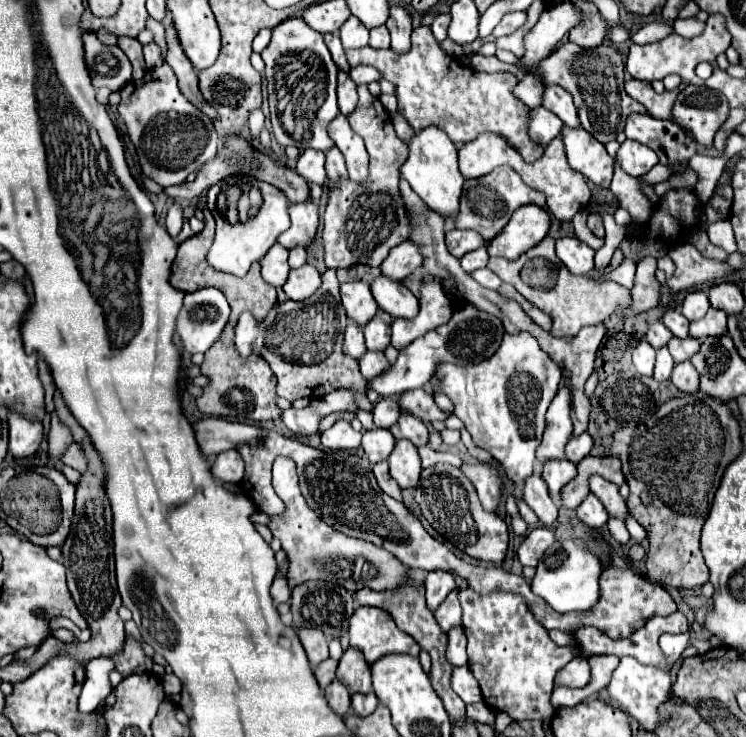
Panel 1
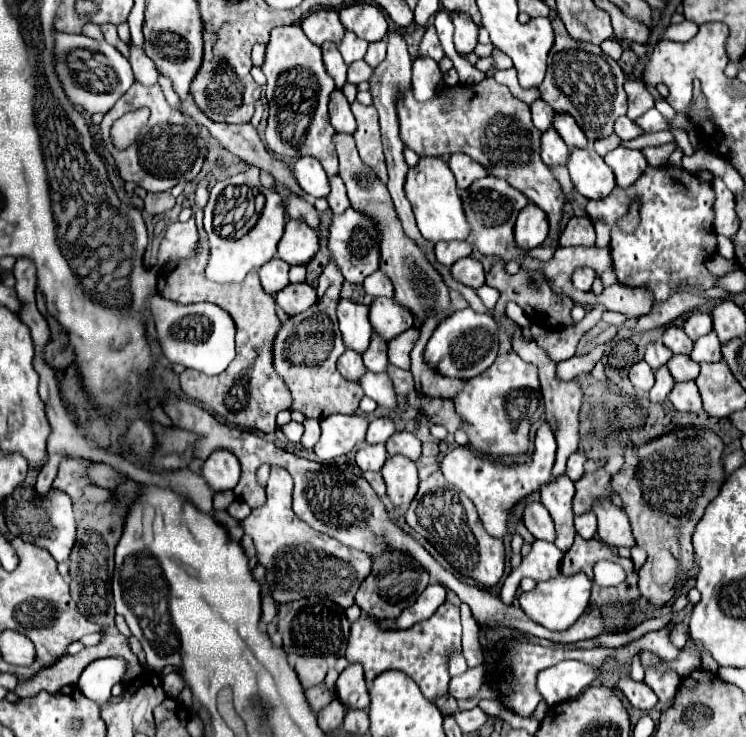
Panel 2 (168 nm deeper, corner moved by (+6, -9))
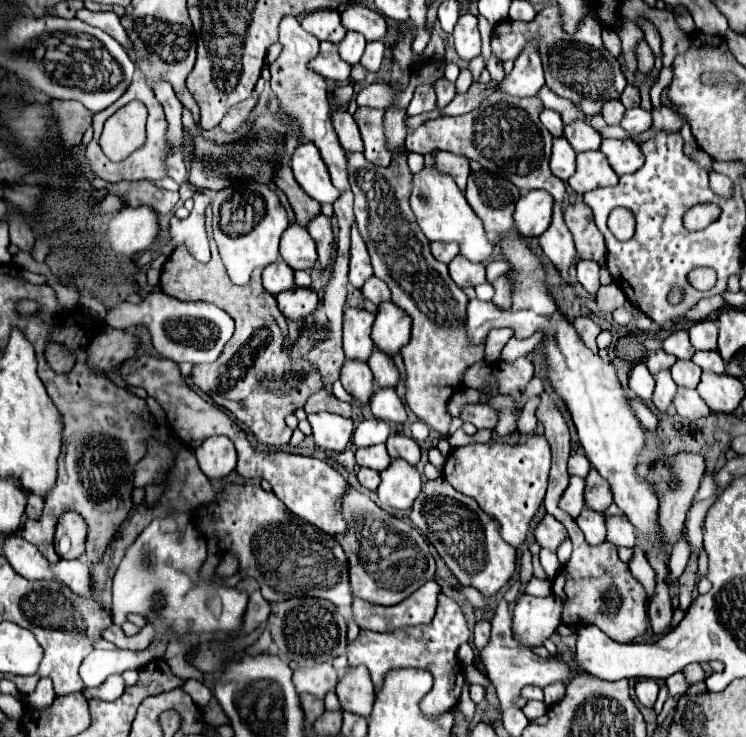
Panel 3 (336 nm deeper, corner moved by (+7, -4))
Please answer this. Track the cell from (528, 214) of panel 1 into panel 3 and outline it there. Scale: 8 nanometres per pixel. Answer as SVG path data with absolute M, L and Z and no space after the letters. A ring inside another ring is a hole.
M545 191L525 193L515 207L515 227L523 237L539 237L547 231L553 213L553 197Z

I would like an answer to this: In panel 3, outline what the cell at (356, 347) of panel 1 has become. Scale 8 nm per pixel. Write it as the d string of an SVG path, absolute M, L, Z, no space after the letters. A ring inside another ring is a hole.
M347 359L341 367L341 375L347 379L347 391L361 403L365 405L371 397L371 389L373 389L373 377L371 377L371 369L365 361L357 361L357 359Z

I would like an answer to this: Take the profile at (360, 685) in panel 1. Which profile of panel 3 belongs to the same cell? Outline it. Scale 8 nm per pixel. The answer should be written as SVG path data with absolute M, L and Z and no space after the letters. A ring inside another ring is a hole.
M363 665L347 667L345 675L337 683L337 697L343 711L369 717L373 701L375 701L375 689L369 679L367 667Z

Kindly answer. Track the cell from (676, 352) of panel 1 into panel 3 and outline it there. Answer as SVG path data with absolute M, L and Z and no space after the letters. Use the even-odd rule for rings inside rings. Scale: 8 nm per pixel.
M675 361L671 367L671 375L681 387L697 387L699 377L701 377L701 367L695 365L693 361Z

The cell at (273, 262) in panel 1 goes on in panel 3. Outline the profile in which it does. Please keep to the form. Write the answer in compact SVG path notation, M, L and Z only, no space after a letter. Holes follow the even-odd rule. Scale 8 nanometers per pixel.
M283 259L267 265L267 267L263 269L263 287L265 287L271 295L277 295L277 293L281 293L281 291L293 289L293 287L295 287L293 269L291 269Z

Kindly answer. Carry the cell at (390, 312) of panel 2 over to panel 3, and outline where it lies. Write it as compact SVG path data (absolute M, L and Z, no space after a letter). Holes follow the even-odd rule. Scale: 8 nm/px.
M383 301L377 307L371 339L377 349L383 349L387 355L397 353L407 345L411 333L411 317L393 305L393 301Z

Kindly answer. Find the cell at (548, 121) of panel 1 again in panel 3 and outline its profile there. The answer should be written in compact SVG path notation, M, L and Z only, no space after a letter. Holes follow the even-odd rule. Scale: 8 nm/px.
M565 137L553 139L553 153L551 153L551 171L561 179L567 181L575 173L575 151L567 145Z

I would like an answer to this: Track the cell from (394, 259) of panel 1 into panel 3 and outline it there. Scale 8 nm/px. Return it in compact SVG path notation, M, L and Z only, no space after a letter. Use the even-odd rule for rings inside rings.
M369 277L367 281L365 281L365 285L363 285L363 295L365 295L365 299L369 299L369 301L373 301L375 305L379 305L379 303L383 303L383 301L389 301L391 299L391 291L389 291L389 287L387 287L387 283L385 281L381 281L379 277Z

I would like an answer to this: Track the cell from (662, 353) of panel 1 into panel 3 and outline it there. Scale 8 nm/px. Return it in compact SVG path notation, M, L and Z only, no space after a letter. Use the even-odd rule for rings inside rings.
M667 369L661 371L661 373L657 373L657 375L655 375L655 381L657 381L657 385L655 385L655 391L653 391L651 401L655 403L655 407L657 407L661 413L667 413L667 411L669 411L669 405L671 405L671 401L673 401L673 397L675 397L677 385L675 385L675 381L671 379L671 373L669 373Z

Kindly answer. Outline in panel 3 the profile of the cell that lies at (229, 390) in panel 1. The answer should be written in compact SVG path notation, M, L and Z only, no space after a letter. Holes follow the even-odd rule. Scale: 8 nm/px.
M212 208L205 211L205 227L210 239L211 261L195 261L187 249L175 249L161 271L159 287L163 293L179 301L209 301L227 311L235 319L235 333L227 343L219 361L211 365L195 365L191 381L207 393L215 405L227 409L253 431L259 443L281 447L291 439L291 429L285 425L285 417L297 407L303 407L307 397L319 389L319 375L311 373L307 361L291 361L285 349L285 317L277 307L277 301L261 285L261 271L255 269L247 285L235 285L219 263L219 251L212 234Z

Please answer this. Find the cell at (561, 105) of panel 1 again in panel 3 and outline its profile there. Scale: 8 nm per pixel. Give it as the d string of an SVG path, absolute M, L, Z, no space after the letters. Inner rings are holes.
M573 121L569 125L565 125L565 137L571 143L571 147L579 153L579 151L591 151L591 149L599 149L601 145L601 135L585 121Z

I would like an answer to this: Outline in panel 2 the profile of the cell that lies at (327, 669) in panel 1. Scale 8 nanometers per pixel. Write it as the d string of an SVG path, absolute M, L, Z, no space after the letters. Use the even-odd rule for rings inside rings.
M324 684L314 686L314 688L306 690L304 694L306 694L306 700L308 700L308 704L310 704L310 708L312 708L314 714L318 714L324 706L328 706L328 702L332 702L332 696L330 696L330 692L326 690Z

